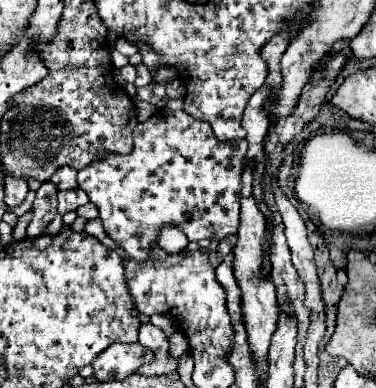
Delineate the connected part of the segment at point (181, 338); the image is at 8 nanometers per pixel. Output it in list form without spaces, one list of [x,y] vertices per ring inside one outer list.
[[[174,332],[169,337],[169,356],[176,359],[188,350],[188,343],[185,336],[180,332]]]

